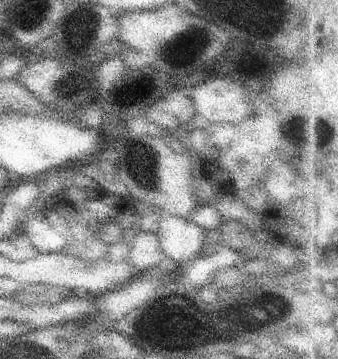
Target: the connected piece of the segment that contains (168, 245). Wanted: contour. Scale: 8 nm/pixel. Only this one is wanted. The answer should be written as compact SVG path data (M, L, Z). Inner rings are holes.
M163 214L157 236L161 250L177 264L185 264L201 254L207 232L189 220Z

